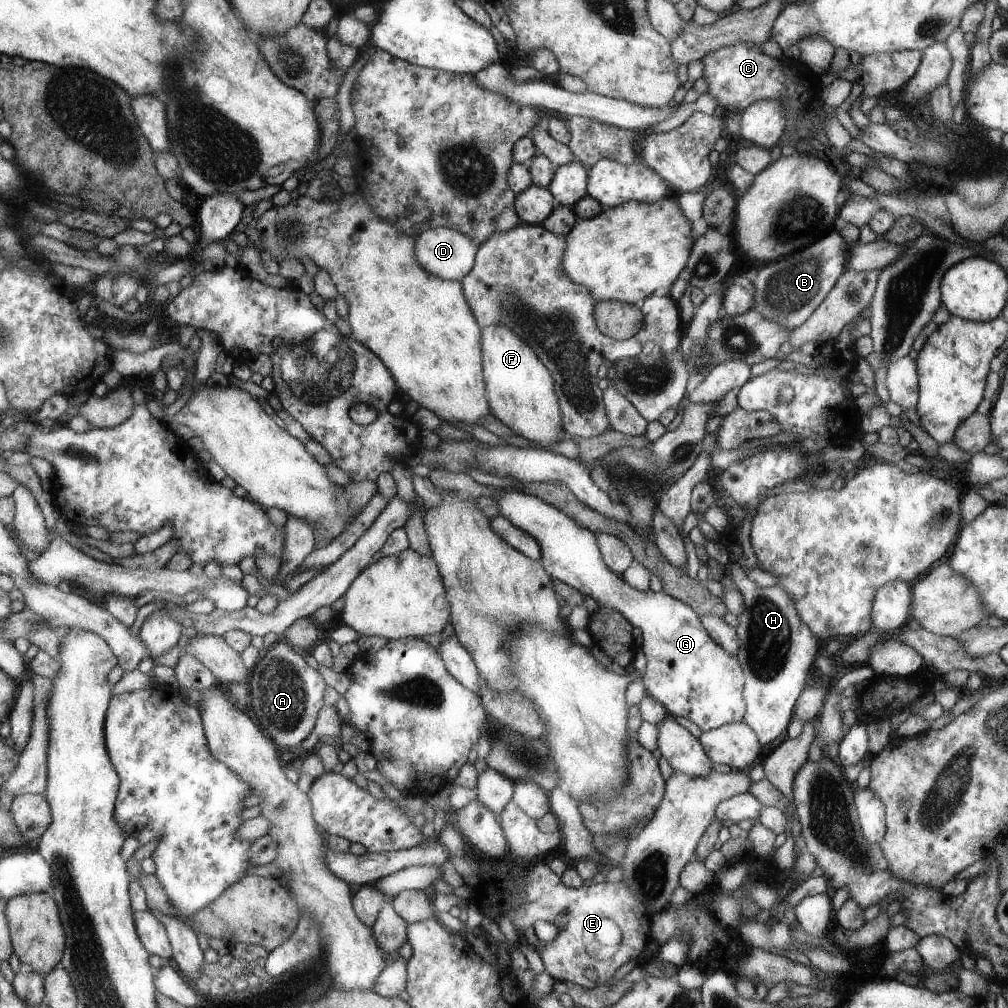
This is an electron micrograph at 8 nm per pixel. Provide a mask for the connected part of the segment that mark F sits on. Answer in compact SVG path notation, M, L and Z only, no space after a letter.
M490 324L480 332L484 351L485 390L492 417L516 435L548 448L562 439L562 413L553 376L532 348L512 328Z

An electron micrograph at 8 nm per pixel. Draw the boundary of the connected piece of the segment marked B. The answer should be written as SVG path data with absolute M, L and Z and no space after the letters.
M838 230L830 232L817 243L786 256L784 260L770 262L758 270L754 280L754 308L763 318L774 320L786 330L794 331L808 320L808 316L822 304L828 292L834 288L838 278L846 271L848 242Z

